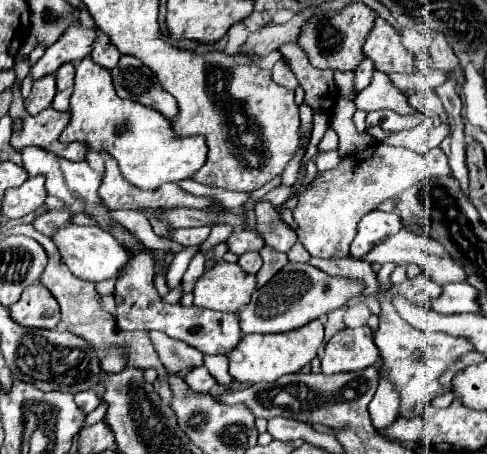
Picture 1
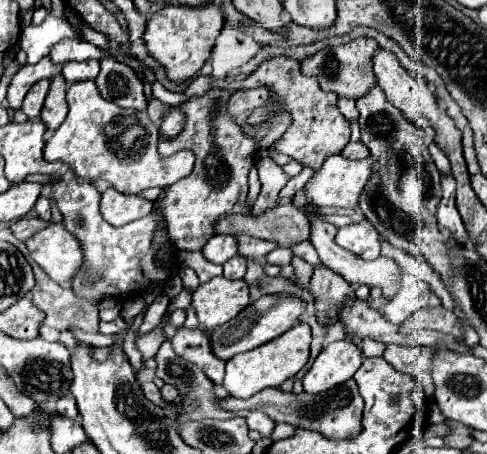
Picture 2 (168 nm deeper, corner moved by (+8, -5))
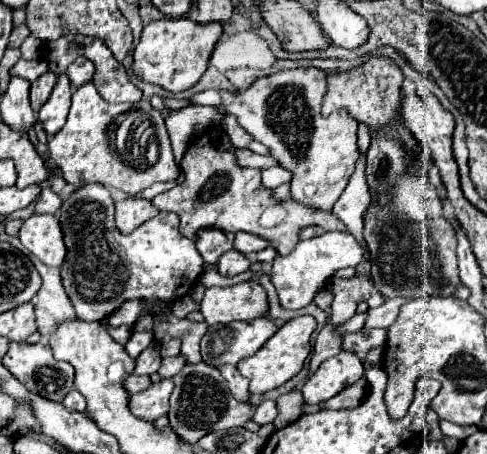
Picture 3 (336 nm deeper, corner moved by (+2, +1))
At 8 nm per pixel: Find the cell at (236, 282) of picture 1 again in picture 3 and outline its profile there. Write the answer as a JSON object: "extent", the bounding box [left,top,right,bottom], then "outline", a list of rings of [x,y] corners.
{"extent":[200,280,268,324],"outline":[[[248,280],[228,288],[208,288],[200,304],[206,324],[226,324],[232,320],[254,320],[268,314],[266,290]]]}

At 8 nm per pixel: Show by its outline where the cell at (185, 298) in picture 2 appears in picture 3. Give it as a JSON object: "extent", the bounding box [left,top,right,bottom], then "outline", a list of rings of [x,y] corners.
{"extent":[104,324,132,344],"outline":[[[104,324],[106,326],[106,330],[108,330],[108,334],[118,342],[118,344],[126,344],[126,340],[130,338],[130,334],[132,334],[132,328],[130,326],[118,326],[118,328],[110,328],[108,324]]]}

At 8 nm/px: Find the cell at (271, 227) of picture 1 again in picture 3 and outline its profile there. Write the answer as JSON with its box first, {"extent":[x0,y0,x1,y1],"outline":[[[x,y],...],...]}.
{"extent":[234,232,268,254],"outline":[[[238,232],[234,238],[234,250],[242,252],[242,254],[252,254],[252,252],[260,252],[264,250],[268,244],[266,240],[258,238],[258,236],[250,236],[246,232]]]}

